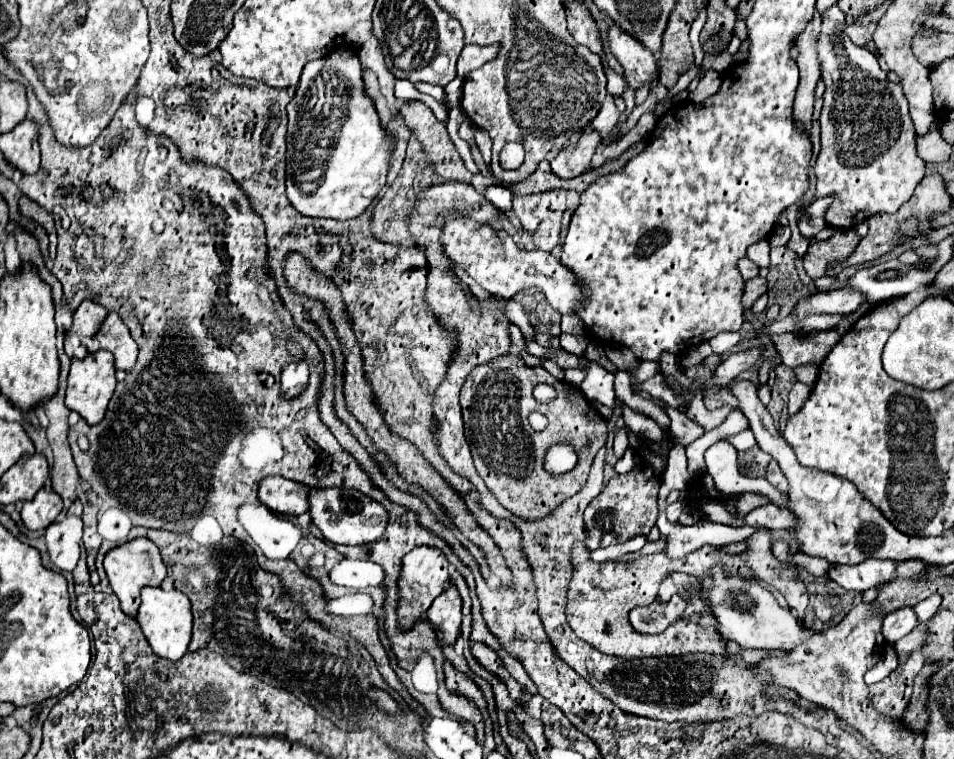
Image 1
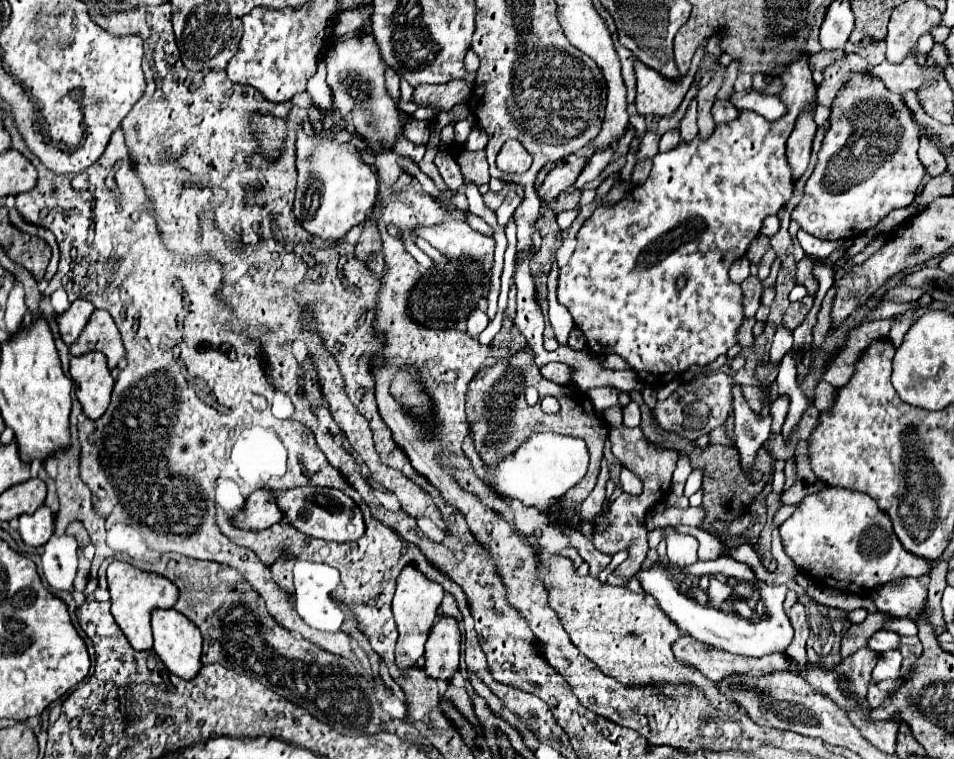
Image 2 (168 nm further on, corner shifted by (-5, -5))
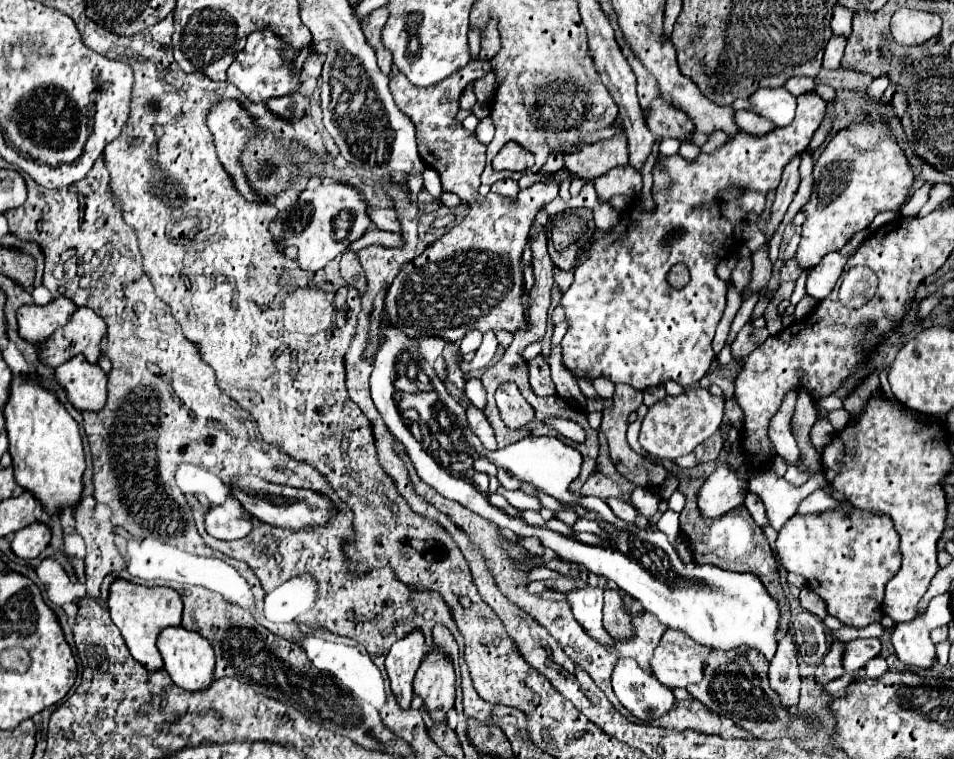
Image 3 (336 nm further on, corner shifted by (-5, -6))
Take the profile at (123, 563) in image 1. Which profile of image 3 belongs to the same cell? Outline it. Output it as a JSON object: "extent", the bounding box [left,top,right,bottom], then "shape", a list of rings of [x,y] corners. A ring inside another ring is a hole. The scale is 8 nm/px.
{"extent":[107,580,183,672],"shape":[[[115,580],[111,584],[107,604],[111,620],[121,630],[121,636],[125,638],[131,656],[151,672],[163,668],[163,660],[157,650],[157,636],[163,628],[181,624],[181,610],[183,610],[181,596],[171,588],[147,588],[131,584],[127,580]]]}

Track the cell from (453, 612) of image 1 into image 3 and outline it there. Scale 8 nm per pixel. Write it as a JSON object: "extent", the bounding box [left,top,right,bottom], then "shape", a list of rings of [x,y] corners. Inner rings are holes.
{"extent":[413,650,455,724],"shape":[[[437,650],[429,652],[415,674],[413,692],[423,700],[433,722],[441,724],[455,702],[455,672],[451,660]]]}

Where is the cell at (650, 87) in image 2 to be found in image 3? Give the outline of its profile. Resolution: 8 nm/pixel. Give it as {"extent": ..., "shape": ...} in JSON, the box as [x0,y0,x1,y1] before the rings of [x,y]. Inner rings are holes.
{"extent":[647,98,695,142],"shape":[[[663,98],[651,102],[651,112],[647,116],[647,126],[655,134],[655,138],[675,138],[679,142],[687,142],[695,132],[695,124],[687,118],[685,112],[671,106]]]}

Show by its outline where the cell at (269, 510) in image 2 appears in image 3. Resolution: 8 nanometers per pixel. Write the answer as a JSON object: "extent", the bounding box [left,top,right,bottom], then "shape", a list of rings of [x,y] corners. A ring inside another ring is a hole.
{"extent":[205,498,253,540],"shape":[[[227,498],[219,506],[211,506],[205,518],[205,530],[219,540],[237,540],[249,534],[253,520],[245,514],[235,498]]]}

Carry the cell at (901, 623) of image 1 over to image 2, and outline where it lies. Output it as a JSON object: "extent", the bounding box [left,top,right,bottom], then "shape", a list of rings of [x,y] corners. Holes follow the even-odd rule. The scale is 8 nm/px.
{"extent":[867,629,901,653],"shape":[[[881,629],[879,633],[875,633],[867,645],[877,651],[877,653],[883,653],[883,651],[889,651],[889,649],[899,649],[901,645],[901,635],[899,633],[893,633],[893,631],[885,631]]]}

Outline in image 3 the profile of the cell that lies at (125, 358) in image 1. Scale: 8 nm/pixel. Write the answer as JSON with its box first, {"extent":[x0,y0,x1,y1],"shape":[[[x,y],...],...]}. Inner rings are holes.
{"extent":[35,308,107,368],"shape":[[[77,308],[69,318],[67,326],[55,330],[47,342],[35,344],[39,350],[39,360],[45,366],[57,368],[69,358],[83,354],[87,362],[95,364],[101,356],[101,338],[105,336],[107,326],[101,316],[89,308]]]}

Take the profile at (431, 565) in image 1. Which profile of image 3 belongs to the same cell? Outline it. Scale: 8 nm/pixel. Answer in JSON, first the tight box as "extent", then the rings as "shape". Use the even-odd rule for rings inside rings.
{"extent":[385,630,429,710],"shape":[[[415,630],[403,640],[395,642],[387,654],[385,670],[389,676],[391,692],[395,694],[401,710],[407,710],[413,700],[413,676],[427,652],[429,648],[425,644],[423,634]]]}

